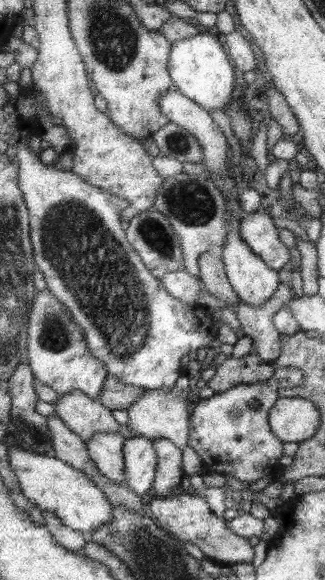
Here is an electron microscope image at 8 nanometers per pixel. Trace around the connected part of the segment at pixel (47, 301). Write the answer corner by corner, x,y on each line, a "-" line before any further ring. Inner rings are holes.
46,288
35,297
34,309
30,310
26,349
27,362
34,378
59,396
78,390
96,400
102,392
106,367
87,350
82,330
71,318
70,311
63,308
62,303

